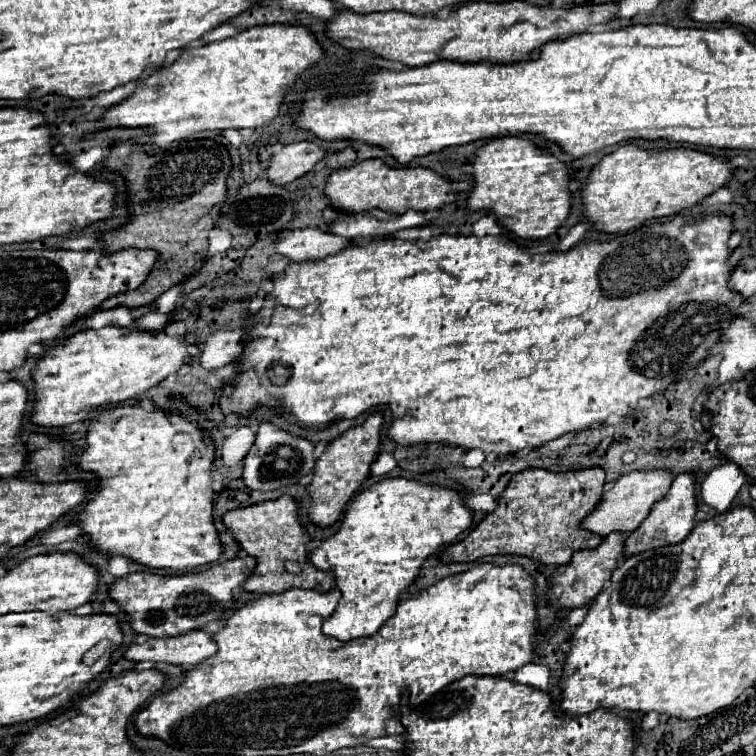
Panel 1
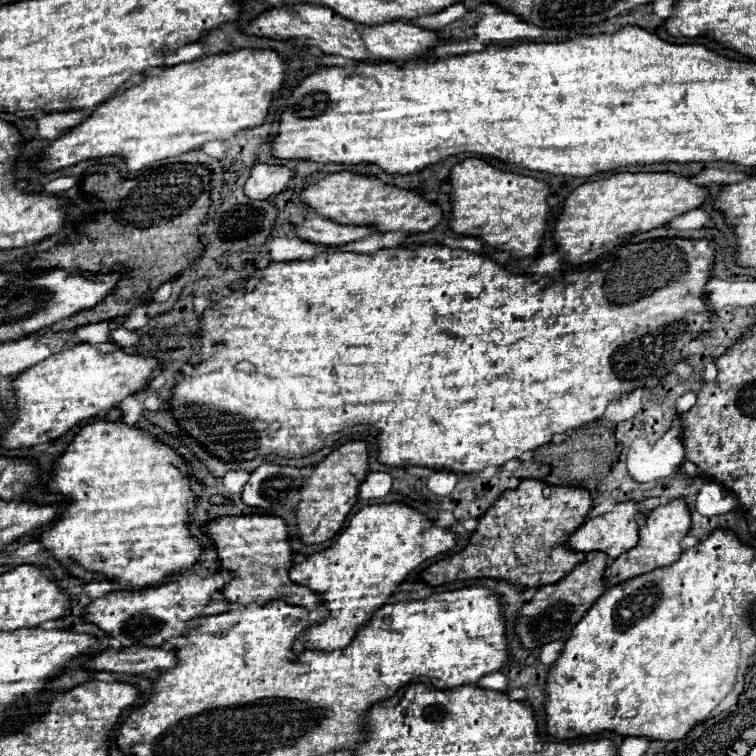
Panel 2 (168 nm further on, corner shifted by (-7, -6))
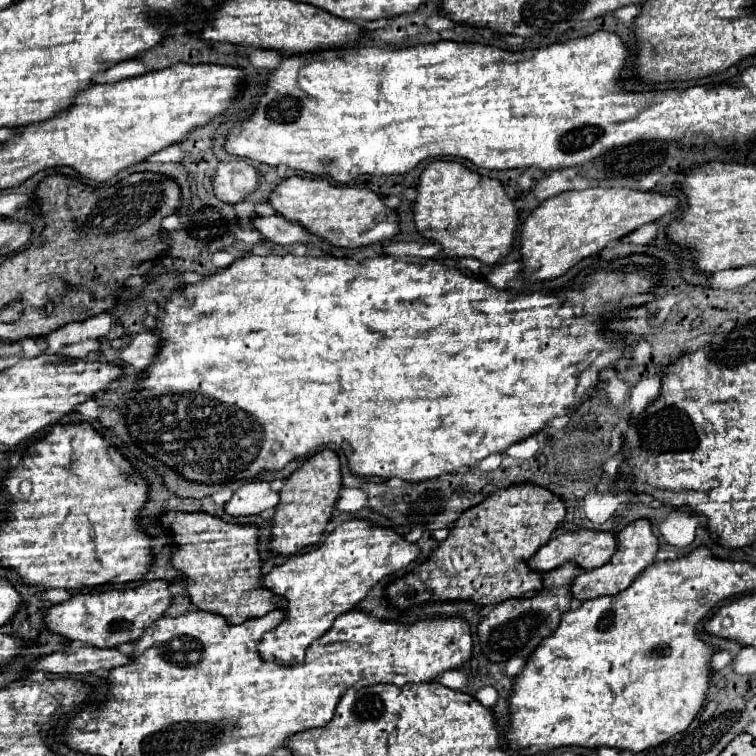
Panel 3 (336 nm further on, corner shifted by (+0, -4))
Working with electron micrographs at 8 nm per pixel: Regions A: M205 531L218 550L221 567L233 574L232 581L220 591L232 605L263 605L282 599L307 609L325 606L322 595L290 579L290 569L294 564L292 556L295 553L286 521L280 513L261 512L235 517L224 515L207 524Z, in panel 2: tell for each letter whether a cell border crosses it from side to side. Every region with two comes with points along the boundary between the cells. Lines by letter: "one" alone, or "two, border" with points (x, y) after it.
A: one

